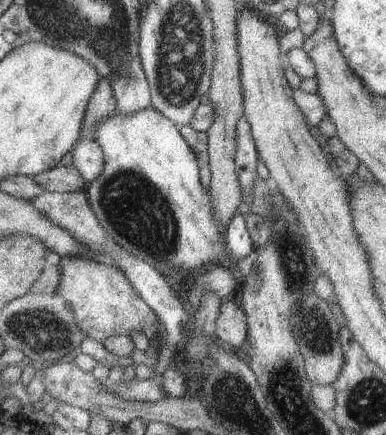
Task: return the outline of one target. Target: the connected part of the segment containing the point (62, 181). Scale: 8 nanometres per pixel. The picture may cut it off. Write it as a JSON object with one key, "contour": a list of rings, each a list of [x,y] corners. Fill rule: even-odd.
{"contour":[[[62,164],[33,175],[33,180],[45,191],[66,193],[84,190],[87,186],[83,175],[74,167],[65,167]]]}

